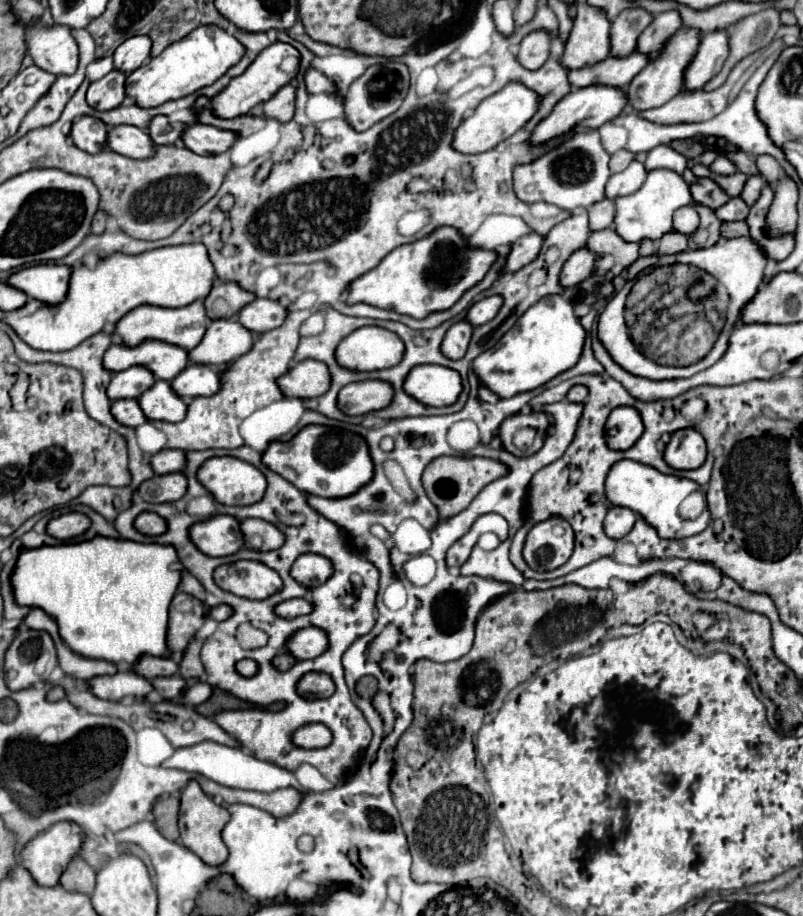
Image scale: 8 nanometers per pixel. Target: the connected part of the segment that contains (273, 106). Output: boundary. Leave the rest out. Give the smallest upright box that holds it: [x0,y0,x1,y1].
[262,86,294,122]

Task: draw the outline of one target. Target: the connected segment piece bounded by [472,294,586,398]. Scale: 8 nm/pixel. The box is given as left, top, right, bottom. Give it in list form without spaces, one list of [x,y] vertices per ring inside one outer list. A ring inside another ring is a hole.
[[[560,294],[544,296],[540,302],[530,306],[522,318],[500,338],[500,342],[482,352],[472,370],[476,372],[480,384],[490,388],[498,398],[510,398],[520,392],[534,390],[544,386],[548,380],[558,376],[560,372],[572,368],[580,358],[584,346],[586,332],[580,326],[580,320],[574,316],[572,304],[564,300]],[[504,346],[510,346],[510,352],[504,352]]]

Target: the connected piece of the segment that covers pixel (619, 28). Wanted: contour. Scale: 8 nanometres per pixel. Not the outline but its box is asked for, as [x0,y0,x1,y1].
[610,8,652,58]

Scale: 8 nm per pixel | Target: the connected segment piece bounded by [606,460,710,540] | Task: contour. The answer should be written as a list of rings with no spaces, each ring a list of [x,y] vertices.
[[[634,460],[616,462],[606,476],[606,496],[608,496],[610,504],[630,508],[632,512],[640,514],[658,532],[660,538],[668,538],[668,540],[696,536],[702,530],[706,530],[706,526],[710,524],[710,510],[708,508],[698,518],[682,518],[678,512],[682,500],[698,490],[702,490],[702,486],[696,484],[694,480],[668,476],[668,474],[658,472],[652,466],[646,466],[646,464],[640,464]]]

